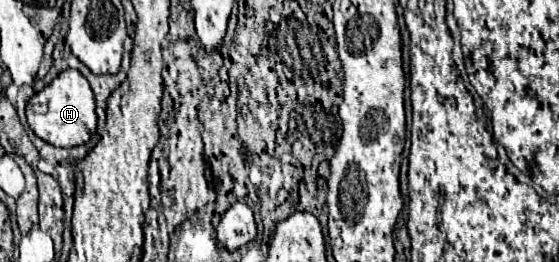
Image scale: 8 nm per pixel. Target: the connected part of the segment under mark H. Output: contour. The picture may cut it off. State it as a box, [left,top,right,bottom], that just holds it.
[27,69,97,147]

